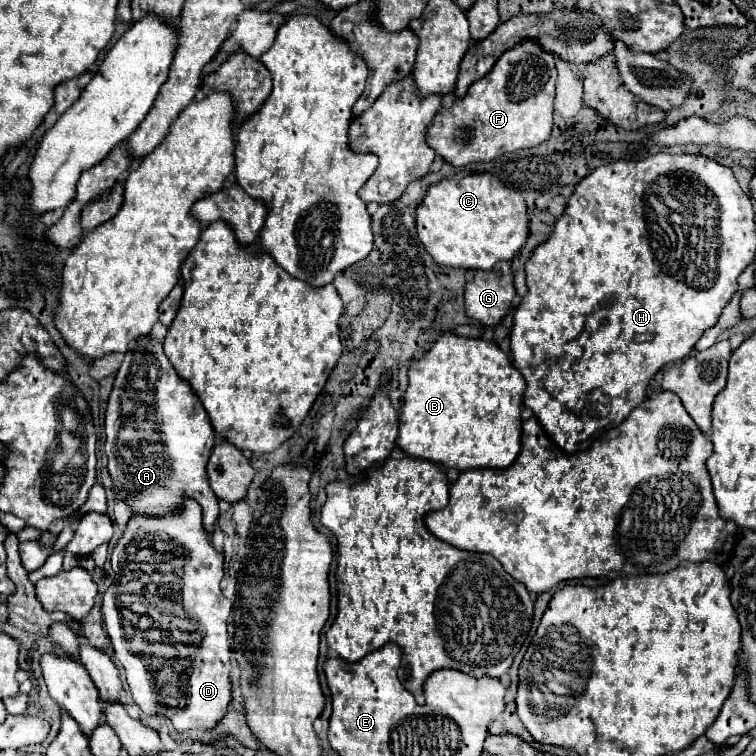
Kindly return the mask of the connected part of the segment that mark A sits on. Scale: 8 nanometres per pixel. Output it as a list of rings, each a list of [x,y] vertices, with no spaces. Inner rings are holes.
[[[151,335],[137,337],[131,343],[131,349],[125,353],[123,365],[117,371],[115,387],[109,397],[109,407],[105,415],[105,453],[109,457],[109,473],[113,479],[113,489],[123,493],[123,499],[135,513],[147,513],[147,515],[163,515],[171,513],[179,503],[181,497],[193,497],[201,509],[203,509],[203,525],[211,533],[213,523],[219,517],[219,499],[209,487],[205,465],[209,461],[211,449],[215,445],[215,431],[209,423],[207,411],[203,409],[199,397],[187,383],[187,379],[181,379],[175,371],[175,367],[169,363],[167,355],[163,353],[163,343],[155,341]],[[141,441],[149,441],[159,445],[159,449],[135,449]]]

